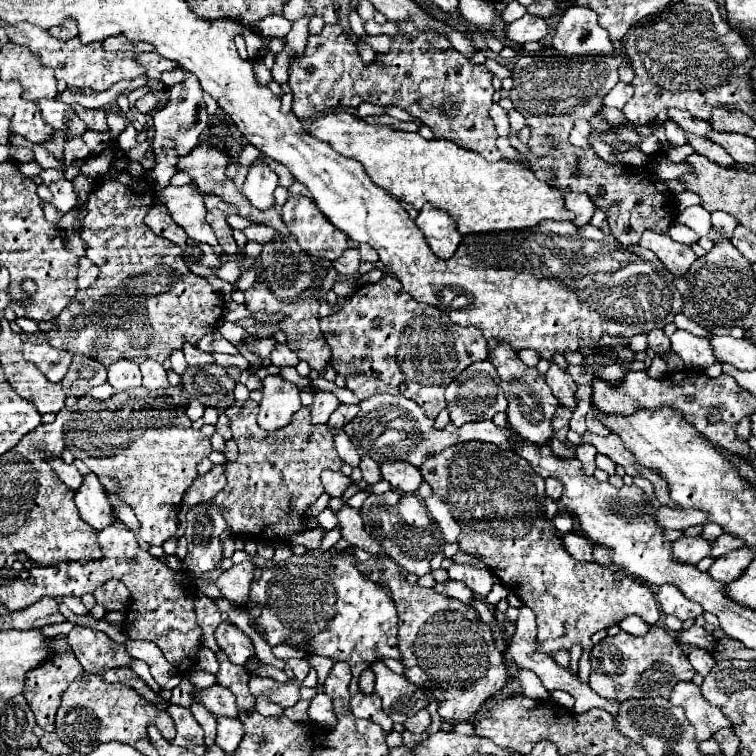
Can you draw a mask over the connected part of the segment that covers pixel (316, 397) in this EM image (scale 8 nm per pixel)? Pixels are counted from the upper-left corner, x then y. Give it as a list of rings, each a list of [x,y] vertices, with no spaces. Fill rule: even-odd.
[[[317,390],[313,394],[313,406],[311,406],[311,422],[313,424],[327,424],[331,412],[339,406],[339,400],[331,392]]]

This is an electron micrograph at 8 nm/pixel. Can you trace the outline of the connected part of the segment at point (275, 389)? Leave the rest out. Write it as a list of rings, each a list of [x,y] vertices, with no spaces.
[[[267,376],[263,380],[263,400],[259,404],[257,424],[263,430],[285,428],[293,414],[301,408],[299,388],[281,376]]]

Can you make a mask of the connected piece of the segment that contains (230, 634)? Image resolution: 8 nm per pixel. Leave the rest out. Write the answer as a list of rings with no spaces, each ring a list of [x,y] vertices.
[[[221,622],[215,632],[219,648],[229,656],[233,664],[245,666],[249,660],[255,658],[255,648],[247,634],[243,634],[235,624]]]

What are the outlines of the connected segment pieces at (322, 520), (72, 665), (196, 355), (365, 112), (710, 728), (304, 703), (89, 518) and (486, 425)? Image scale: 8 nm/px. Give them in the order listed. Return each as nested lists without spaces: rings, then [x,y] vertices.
[[[325,508],[325,510],[317,516],[317,522],[319,522],[319,526],[321,526],[325,532],[337,528],[337,516],[335,516],[329,508]]]
[[[57,636],[51,640],[51,646],[53,646],[53,654],[51,654],[51,660],[47,660],[45,664],[41,664],[39,668],[35,668],[33,672],[27,672],[25,676],[25,690],[23,690],[23,696],[29,704],[29,708],[33,710],[35,718],[37,718],[37,724],[45,730],[45,732],[51,732],[55,728],[55,712],[59,708],[59,702],[61,702],[61,694],[67,690],[67,686],[75,680],[75,676],[79,676],[83,672],[79,660],[75,658],[73,650],[69,648],[67,644],[67,638],[65,636]]]
[[[185,344],[183,354],[187,356],[187,364],[189,366],[207,366],[207,364],[213,364],[215,362],[211,354],[205,354],[205,352],[201,352],[199,348],[195,348],[191,344]]]
[[[363,102],[363,104],[357,106],[357,114],[359,114],[359,118],[367,118],[367,116],[381,116],[381,114],[385,114],[385,108],[383,108],[383,106],[369,104],[369,102]]]
[[[679,682],[671,692],[671,704],[681,706],[697,730],[697,740],[709,740],[719,728],[731,728],[731,720],[713,704],[709,704],[701,688],[693,682]]]
[[[301,700],[299,704],[295,704],[293,708],[287,708],[283,714],[287,714],[287,718],[295,720],[295,722],[305,722],[307,720],[307,708],[309,708],[311,700]]]
[[[95,474],[85,476],[83,486],[75,492],[75,504],[79,508],[79,516],[95,530],[103,530],[115,522],[113,508]]]
[[[375,394],[359,404],[359,414],[355,420],[351,420],[343,430],[355,444],[359,454],[371,456],[375,462],[395,462],[403,460],[413,464],[415,468],[421,468],[423,460],[427,458],[429,452],[439,452],[451,444],[459,442],[469,442],[469,440],[479,440],[479,442],[491,442],[499,444],[499,448],[515,450],[511,432],[505,428],[497,428],[491,420],[481,420],[481,422],[469,422],[463,424],[459,430],[453,424],[447,424],[443,430],[433,428],[433,420],[423,414],[423,410],[407,400],[405,396],[393,396],[393,394]]]

